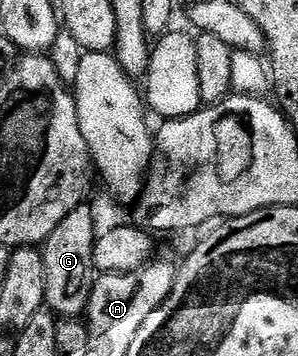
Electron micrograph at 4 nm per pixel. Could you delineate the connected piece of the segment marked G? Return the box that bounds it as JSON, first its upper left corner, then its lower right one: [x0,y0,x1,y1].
[41,203,97,319]

